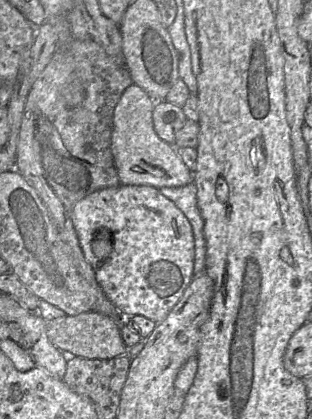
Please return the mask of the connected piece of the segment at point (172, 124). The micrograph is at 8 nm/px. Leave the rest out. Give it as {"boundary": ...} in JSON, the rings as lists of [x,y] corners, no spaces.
{"boundary":[[[155,100],[152,110],[153,128],[157,136],[168,144],[173,144],[176,133],[187,118],[182,108],[165,100]]]}

